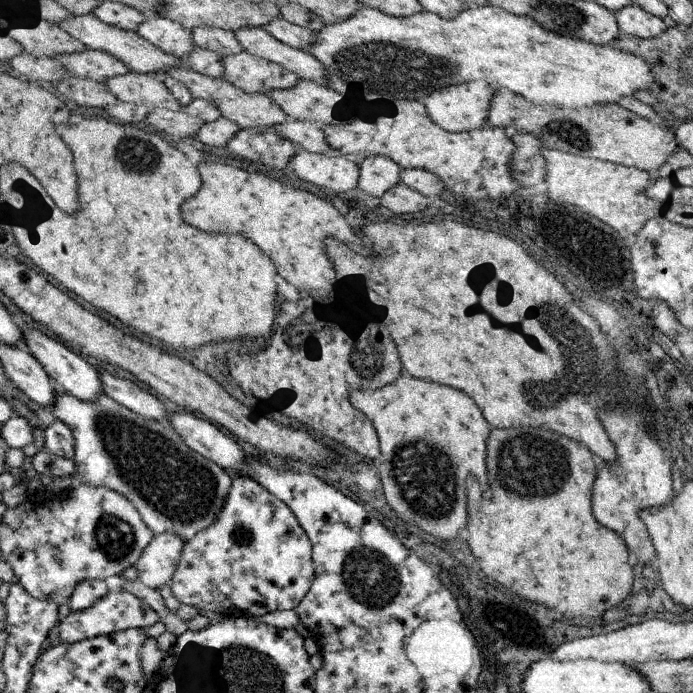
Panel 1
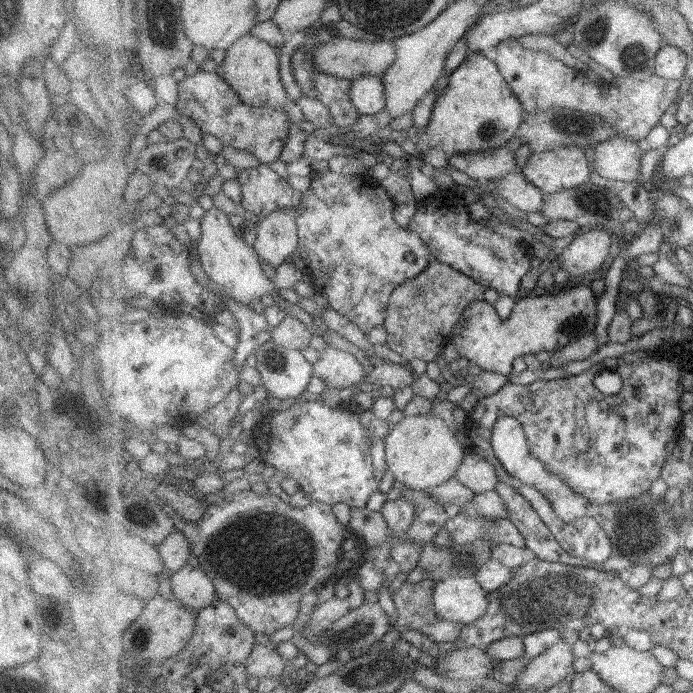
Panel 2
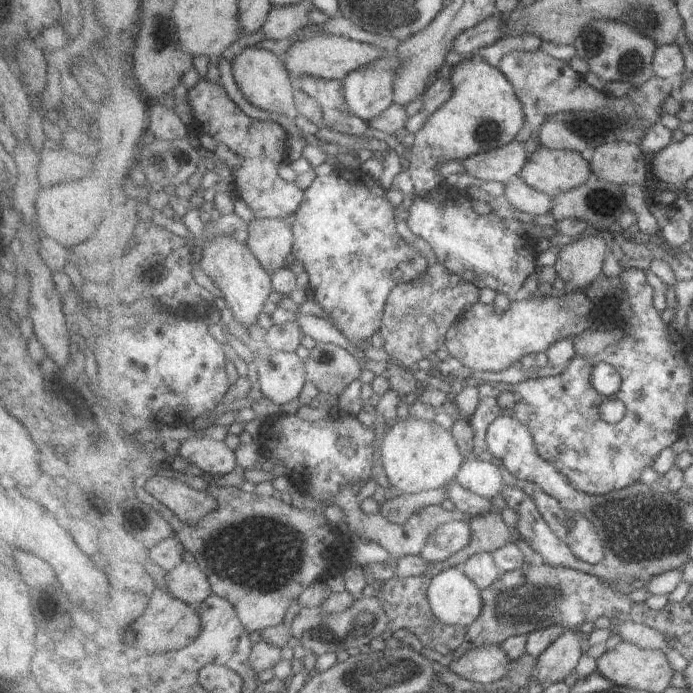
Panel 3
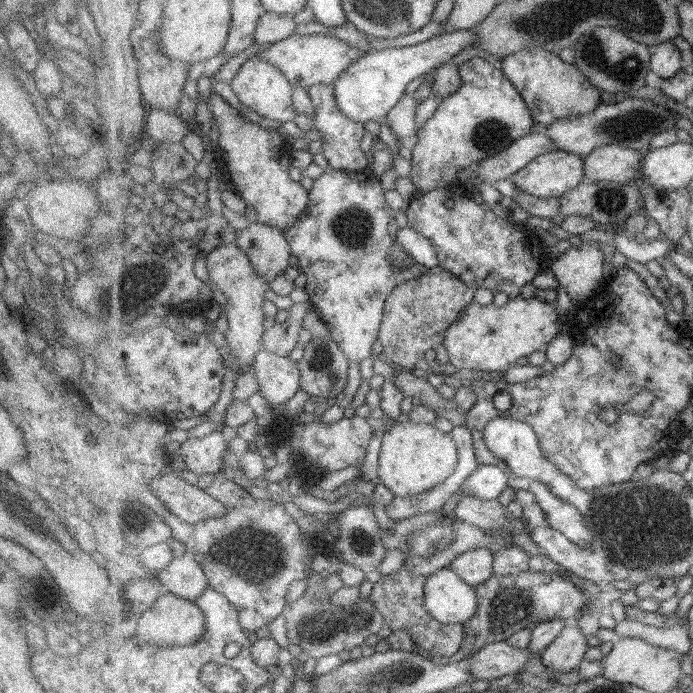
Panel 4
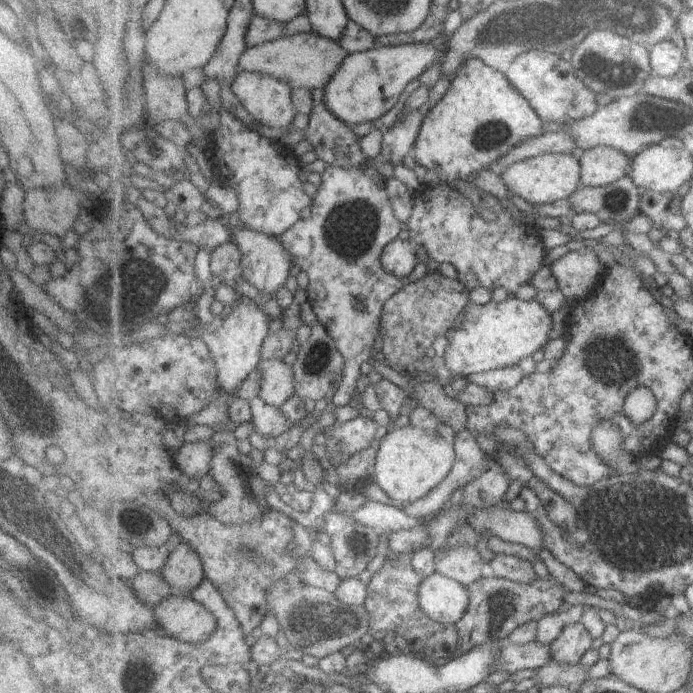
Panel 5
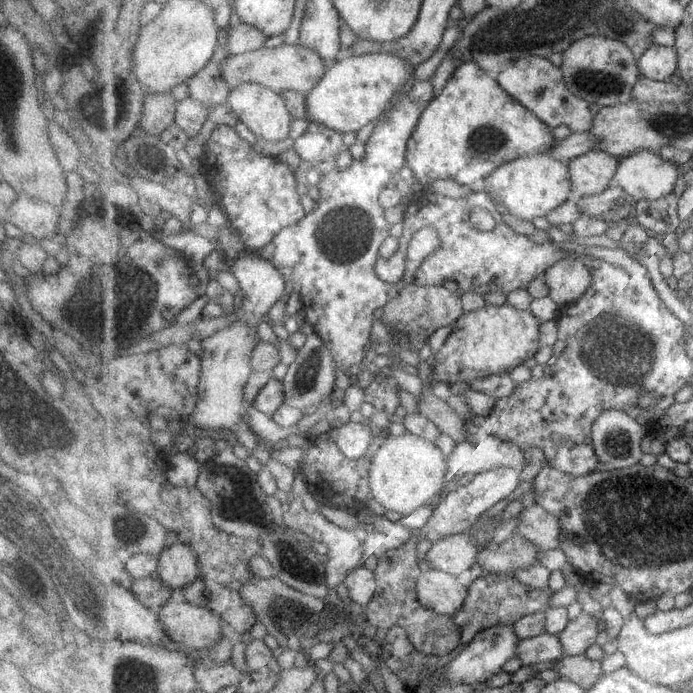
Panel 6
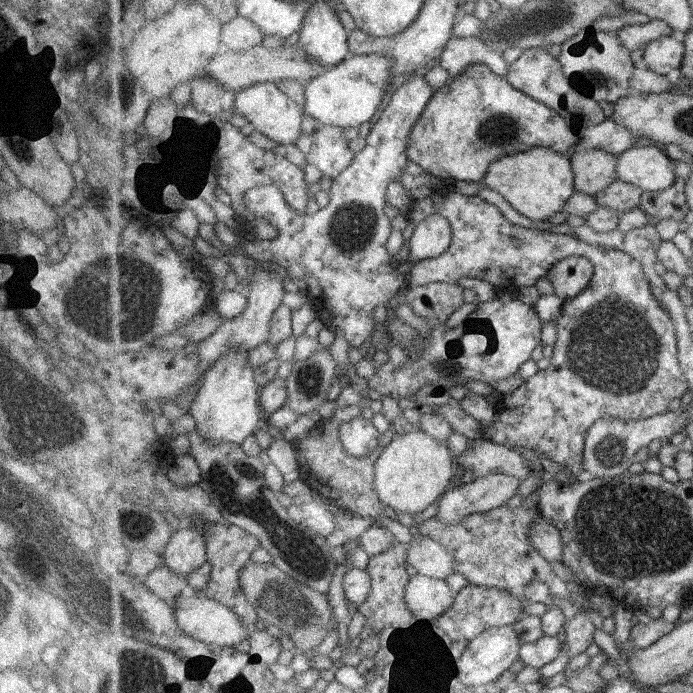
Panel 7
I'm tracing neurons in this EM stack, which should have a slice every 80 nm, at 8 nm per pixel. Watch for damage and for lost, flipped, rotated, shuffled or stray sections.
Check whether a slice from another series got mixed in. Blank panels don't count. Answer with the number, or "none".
1

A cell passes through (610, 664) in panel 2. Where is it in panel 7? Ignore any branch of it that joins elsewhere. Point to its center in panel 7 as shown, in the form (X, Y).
(673, 658)

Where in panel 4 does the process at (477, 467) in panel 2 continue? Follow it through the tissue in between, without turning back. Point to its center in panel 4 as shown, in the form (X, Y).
(489, 483)

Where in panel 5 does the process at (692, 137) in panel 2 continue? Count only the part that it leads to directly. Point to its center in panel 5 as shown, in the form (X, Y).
(662, 169)

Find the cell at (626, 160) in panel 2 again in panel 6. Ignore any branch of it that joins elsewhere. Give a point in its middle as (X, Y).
(595, 172)

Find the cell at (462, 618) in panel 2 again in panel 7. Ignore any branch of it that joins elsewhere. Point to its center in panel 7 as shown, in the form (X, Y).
(430, 598)

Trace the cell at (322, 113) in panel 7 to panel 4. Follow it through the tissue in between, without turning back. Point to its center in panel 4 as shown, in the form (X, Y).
(367, 93)

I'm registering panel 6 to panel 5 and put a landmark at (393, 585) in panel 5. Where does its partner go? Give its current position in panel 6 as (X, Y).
(399, 579)

